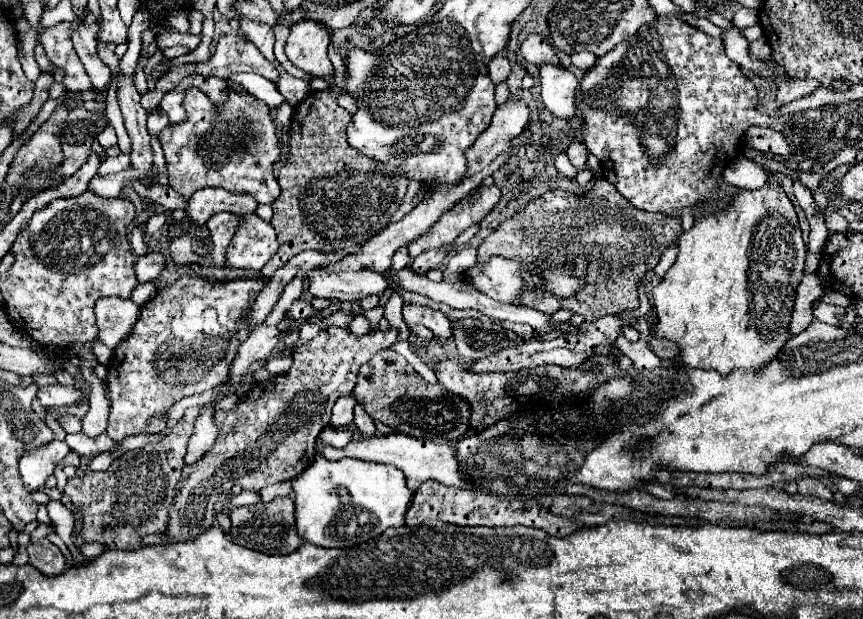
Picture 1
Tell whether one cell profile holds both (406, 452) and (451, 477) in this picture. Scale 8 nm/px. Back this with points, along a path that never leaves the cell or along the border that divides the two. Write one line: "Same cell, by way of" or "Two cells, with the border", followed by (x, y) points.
Same cell, by way of (428, 461)

